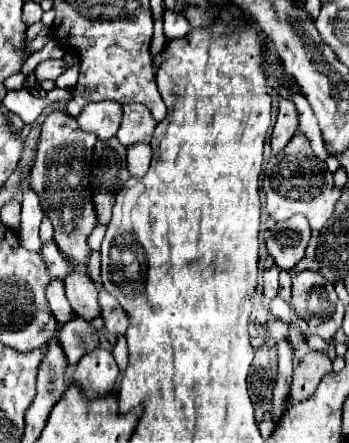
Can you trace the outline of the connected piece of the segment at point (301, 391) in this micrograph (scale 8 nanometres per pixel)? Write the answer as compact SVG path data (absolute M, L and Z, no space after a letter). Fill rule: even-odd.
M310 351L294 369L292 377L292 391L290 391L290 403L298 403L310 397L312 389L318 387L320 379L332 371L332 361L328 355Z

